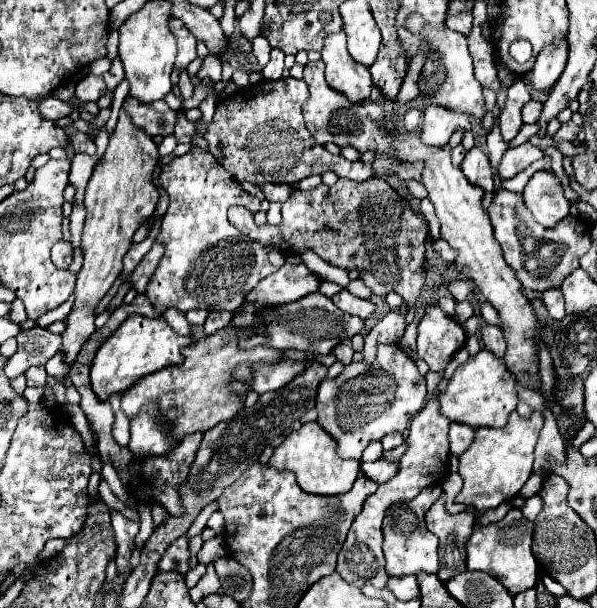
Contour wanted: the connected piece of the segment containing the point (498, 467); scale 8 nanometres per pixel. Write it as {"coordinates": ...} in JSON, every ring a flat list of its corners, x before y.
{"coordinates":[[511,413,503,429,475,429,473,443,459,457,459,475,463,477,463,489,457,495,457,503,473,505,479,513,485,513,487,509,499,507,505,499,515,497,533,473,533,449,541,429,541,413,533,413,529,419]]}

